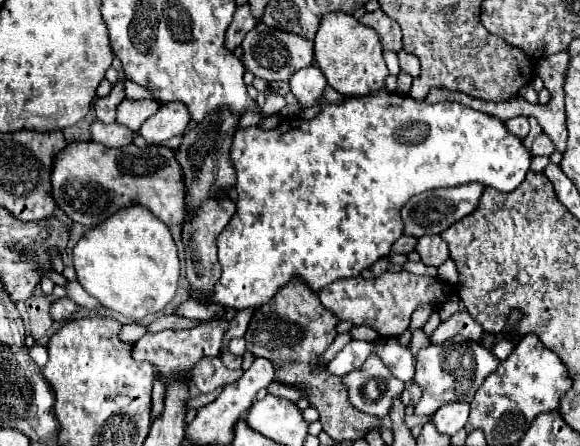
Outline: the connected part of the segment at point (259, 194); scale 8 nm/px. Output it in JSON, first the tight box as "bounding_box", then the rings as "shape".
{"bounding_box":[189,66,531,310],"shape":[[[307,66],[299,72],[295,72],[289,78],[291,94],[299,100],[299,104],[303,108],[319,106],[321,112],[313,120],[285,118],[273,130],[263,130],[259,126],[251,126],[251,128],[241,128],[241,130],[235,132],[235,140],[233,140],[233,146],[231,146],[231,160],[233,160],[235,170],[237,170],[237,186],[235,186],[237,194],[239,194],[237,196],[237,212],[235,212],[235,216],[231,218],[231,222],[225,226],[225,230],[221,232],[221,236],[217,240],[219,264],[223,268],[223,274],[217,280],[217,286],[213,288],[213,292],[209,296],[197,296],[197,292],[189,288],[189,294],[193,298],[197,298],[199,302],[203,302],[203,304],[221,304],[223,308],[233,308],[233,310],[261,306],[261,304],[269,302],[293,278],[301,278],[313,292],[319,292],[321,288],[325,288],[327,284],[331,284],[339,278],[359,276],[373,262],[377,262],[379,258],[385,258],[385,256],[391,254],[391,246],[395,244],[395,240],[399,240],[403,236],[401,206],[405,206],[405,202],[411,196],[427,192],[427,190],[435,190],[435,188],[461,186],[461,184],[469,184],[469,182],[479,182],[479,184],[491,186],[495,190],[501,190],[501,192],[513,192],[525,180],[525,174],[529,170],[531,154],[525,150],[523,142],[517,136],[507,132],[507,128],[501,120],[497,120],[489,114],[477,112],[477,110],[473,110],[469,106],[463,106],[463,104],[457,104],[457,102],[439,102],[439,104],[415,102],[409,96],[399,96],[399,94],[393,94],[393,92],[387,92],[385,88],[379,90],[377,94],[369,94],[365,98],[345,98],[339,104],[325,104],[325,102],[321,102],[321,96],[323,96],[323,91],[327,85],[323,72],[317,66]]]}

